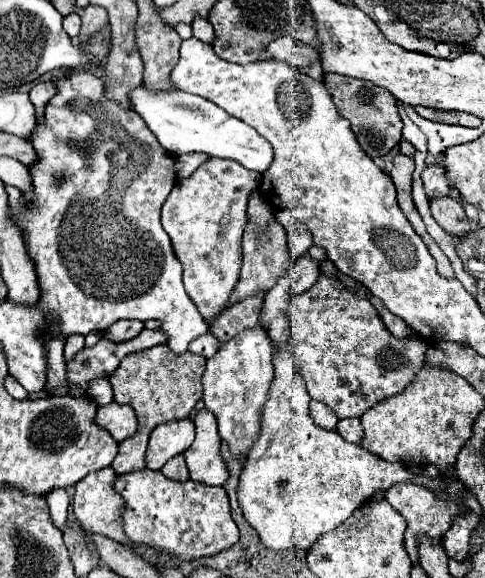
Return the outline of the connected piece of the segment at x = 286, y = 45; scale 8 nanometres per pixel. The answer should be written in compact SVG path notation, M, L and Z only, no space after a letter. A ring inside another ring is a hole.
M277 37L265 47L263 55L267 55L269 59L285 61L295 69L303 69L303 67L309 67L319 57L319 49L305 45L301 41L295 41L293 37Z

